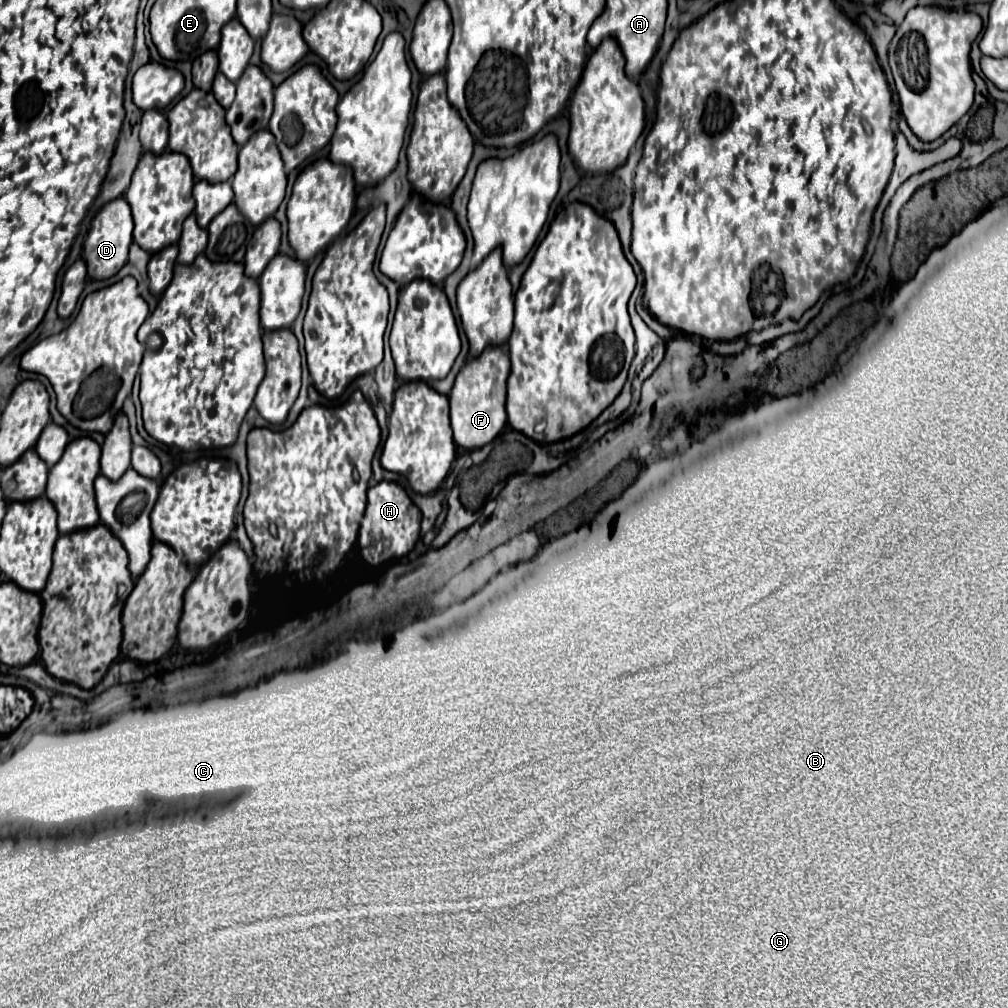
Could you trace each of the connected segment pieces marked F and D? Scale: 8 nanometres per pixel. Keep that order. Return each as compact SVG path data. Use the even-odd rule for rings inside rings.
M487 347L479 357L469 359L459 371L455 385L449 393L451 403L451 427L455 443L467 451L479 449L491 443L507 423L505 397L507 397L507 377L509 377L509 355L503 347Z
M119 197L107 203L97 217L91 223L89 235L83 245L83 259L87 263L87 275L91 279L109 279L113 277L125 263L127 263L127 253L131 245L131 233L133 233L133 219L131 219L131 209L129 203Z

